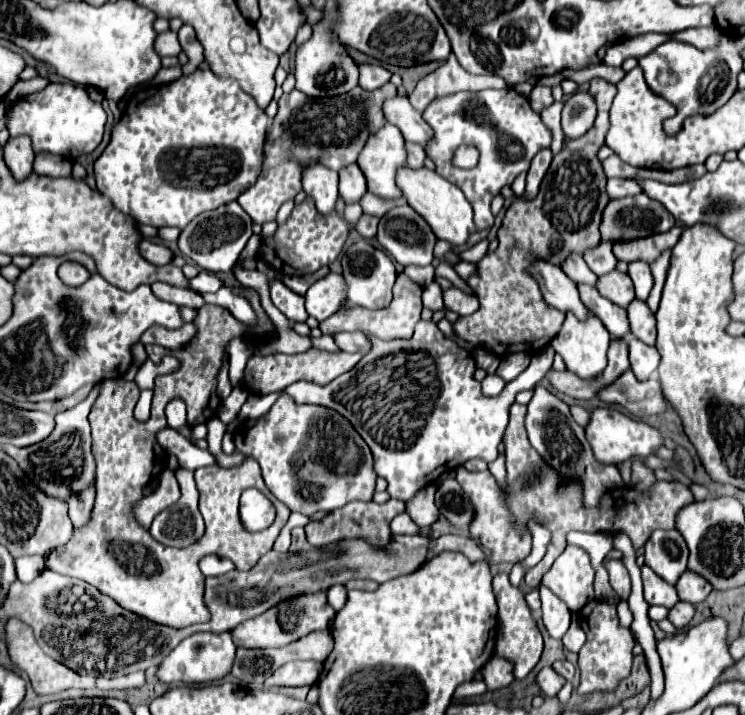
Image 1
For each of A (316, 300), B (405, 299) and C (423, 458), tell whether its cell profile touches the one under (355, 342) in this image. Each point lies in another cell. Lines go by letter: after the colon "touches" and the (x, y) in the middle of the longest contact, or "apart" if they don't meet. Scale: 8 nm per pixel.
A: apart
B: touches (351, 331)
C: touches (370, 344)

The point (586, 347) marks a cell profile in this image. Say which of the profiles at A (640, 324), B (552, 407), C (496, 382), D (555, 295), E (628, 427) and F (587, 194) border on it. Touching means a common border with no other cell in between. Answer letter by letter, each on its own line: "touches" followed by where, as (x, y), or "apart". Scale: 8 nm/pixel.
A: apart
B: apart
C: apart
D: touches (577, 316)
E: apart
F: touches (559, 329)

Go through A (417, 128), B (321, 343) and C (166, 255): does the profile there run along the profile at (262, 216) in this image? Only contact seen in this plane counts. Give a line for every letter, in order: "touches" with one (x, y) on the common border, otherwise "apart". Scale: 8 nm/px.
A: touches (382, 106)
B: apart
C: apart

